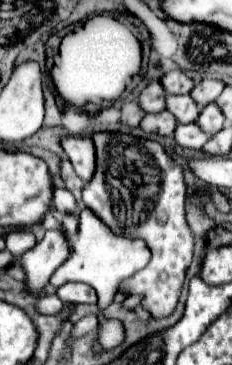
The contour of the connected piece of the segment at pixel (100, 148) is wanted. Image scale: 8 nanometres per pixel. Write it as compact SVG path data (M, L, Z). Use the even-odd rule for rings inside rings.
M93 132L91 140L97 168L83 188L85 206L109 224L115 234L143 236L153 252L151 262L139 274L127 278L121 288L131 294L145 294L143 306L151 316L169 316L179 300L185 272L193 258L193 234L185 216L187 184L183 168L155 140L123 132ZM111 196L115 196L115 210Z

